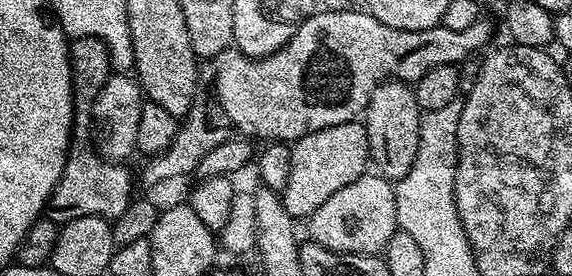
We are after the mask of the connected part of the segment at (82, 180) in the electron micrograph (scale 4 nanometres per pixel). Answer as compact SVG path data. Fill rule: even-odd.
M95 36L74 38L69 42L69 66L73 70L73 134L69 137L65 167L47 203L47 217L58 224L70 222L79 216L99 216L112 220L123 216L130 202L134 201L135 178L129 175L128 165L102 158L91 141L95 88L103 85L111 73L109 49L103 40Z

